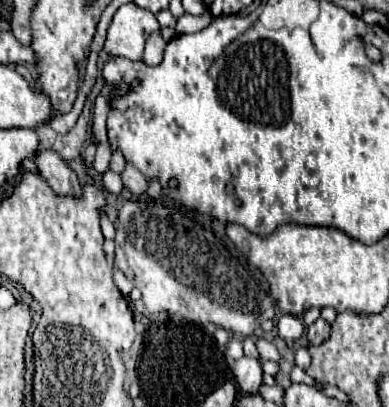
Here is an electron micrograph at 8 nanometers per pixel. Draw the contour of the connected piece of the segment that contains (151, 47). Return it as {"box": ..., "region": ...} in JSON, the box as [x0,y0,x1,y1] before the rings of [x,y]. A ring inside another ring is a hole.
{"box":[142,31,166,65],"region":[[[154,31],[148,37],[148,41],[146,41],[146,49],[144,49],[142,61],[146,65],[160,65],[162,63],[162,57],[164,57],[164,47],[166,47],[166,41],[162,41],[160,31]]]}

